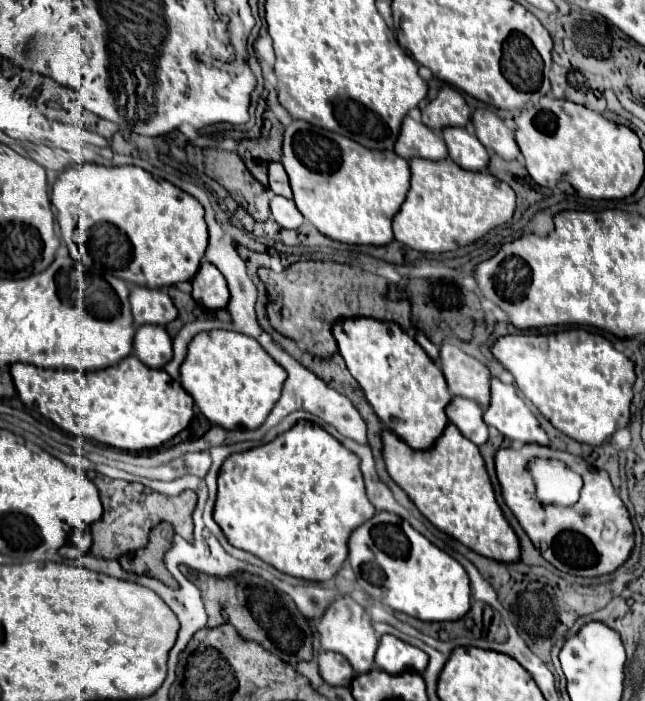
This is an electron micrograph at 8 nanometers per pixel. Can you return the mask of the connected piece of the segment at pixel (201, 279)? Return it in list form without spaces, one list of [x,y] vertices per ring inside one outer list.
[[[203,261],[199,273],[193,279],[193,299],[209,309],[223,309],[229,301],[229,289],[219,269]]]

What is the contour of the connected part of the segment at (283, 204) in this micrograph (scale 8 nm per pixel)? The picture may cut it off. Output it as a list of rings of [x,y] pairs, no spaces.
[[[273,195],[273,199],[271,199],[271,217],[283,229],[299,229],[305,223],[305,219],[299,213],[299,209],[295,207],[295,203],[289,199],[277,197],[277,195]]]

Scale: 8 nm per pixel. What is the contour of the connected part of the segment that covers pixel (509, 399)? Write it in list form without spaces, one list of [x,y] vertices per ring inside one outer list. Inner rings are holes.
[[[497,377],[491,379],[491,405],[483,419],[513,441],[549,445],[547,433],[541,429],[527,403],[519,397],[517,389],[501,383]]]

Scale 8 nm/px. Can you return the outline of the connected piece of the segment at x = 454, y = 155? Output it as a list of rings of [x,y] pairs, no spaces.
[[[445,127],[443,139],[449,157],[467,171],[485,171],[489,165],[489,153],[481,141],[465,127]]]

